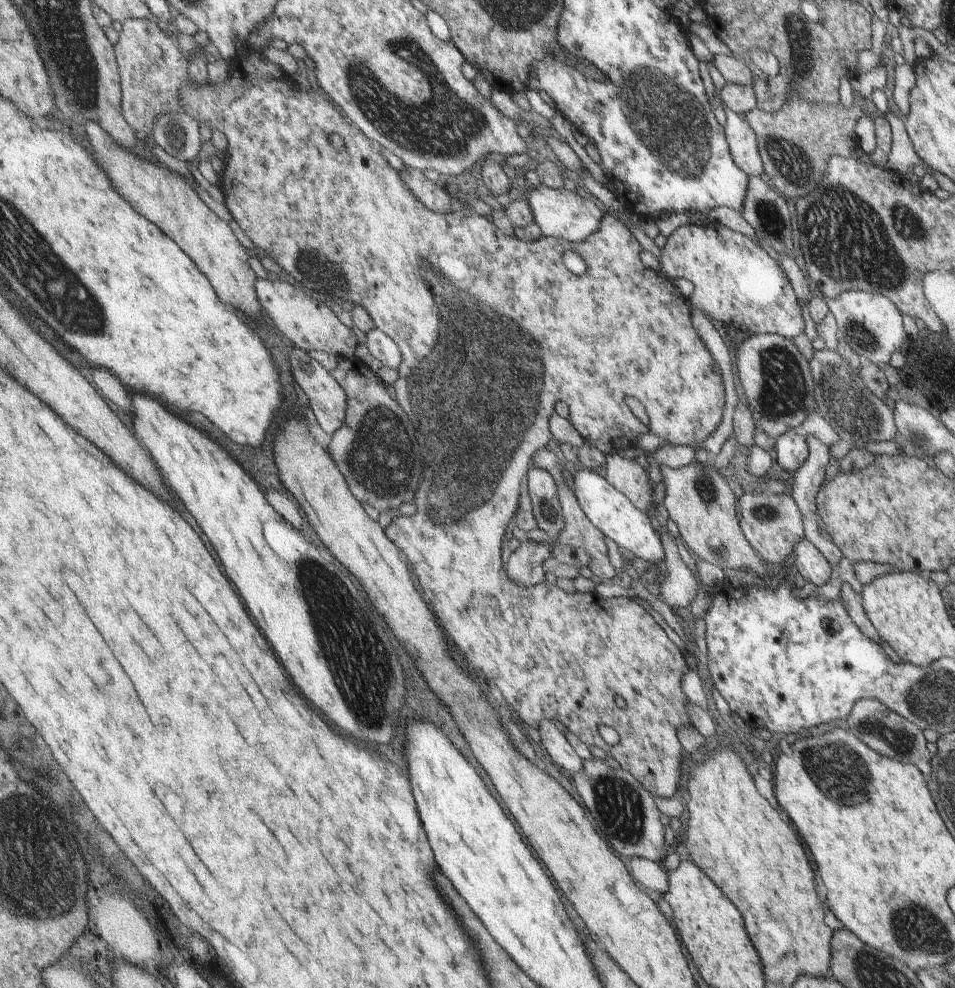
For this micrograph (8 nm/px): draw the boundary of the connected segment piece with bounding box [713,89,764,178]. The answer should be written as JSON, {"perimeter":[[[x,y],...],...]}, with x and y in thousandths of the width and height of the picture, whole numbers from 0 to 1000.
{"perimeter":[[[747,91],[747,99],[759,115],[759,136],[762,137],[763,152],[770,165],[783,178],[794,178],[800,174],[796,160],[795,145],[777,116],[770,115],[757,105],[754,92]]]}

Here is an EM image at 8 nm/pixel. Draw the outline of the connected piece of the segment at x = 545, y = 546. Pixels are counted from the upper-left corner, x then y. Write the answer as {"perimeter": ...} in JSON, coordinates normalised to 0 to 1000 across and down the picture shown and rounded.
{"perimeter":[[[550,548],[534,560],[529,579],[531,585],[540,592],[557,594],[571,589],[568,569],[575,563],[576,556],[580,556],[573,549],[563,550]]]}

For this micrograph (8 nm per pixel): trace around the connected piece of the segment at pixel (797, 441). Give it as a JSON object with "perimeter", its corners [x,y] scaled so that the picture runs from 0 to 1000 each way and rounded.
{"perimeter":[[[822,436],[810,444],[809,467],[822,478],[832,478],[846,461],[846,451],[836,439]]]}

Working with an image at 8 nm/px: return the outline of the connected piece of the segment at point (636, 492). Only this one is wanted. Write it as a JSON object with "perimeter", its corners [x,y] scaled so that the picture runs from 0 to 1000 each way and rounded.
{"perimeter":[[[645,459],[634,461],[634,472],[628,478],[650,500],[653,500],[668,515],[677,516],[682,508],[682,492],[675,475],[663,465],[652,465]]]}

